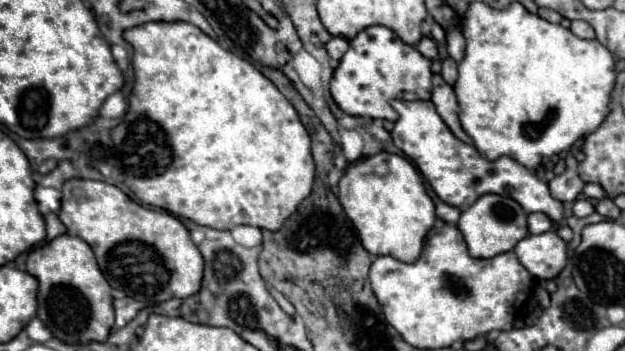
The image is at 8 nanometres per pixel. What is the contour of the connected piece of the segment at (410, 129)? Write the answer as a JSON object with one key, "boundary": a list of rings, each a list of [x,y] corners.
{"boundary":[[[392,99],[390,105],[396,109],[398,119],[390,131],[394,145],[405,157],[412,159],[420,169],[422,177],[430,183],[434,193],[448,205],[472,205],[480,195],[496,193],[516,199],[526,213],[544,213],[554,223],[564,221],[564,207],[548,191],[546,181],[540,181],[532,171],[514,161],[512,157],[500,157],[498,161],[484,159],[476,147],[462,143],[448,131],[446,123],[440,119],[432,101],[406,101]]]}

